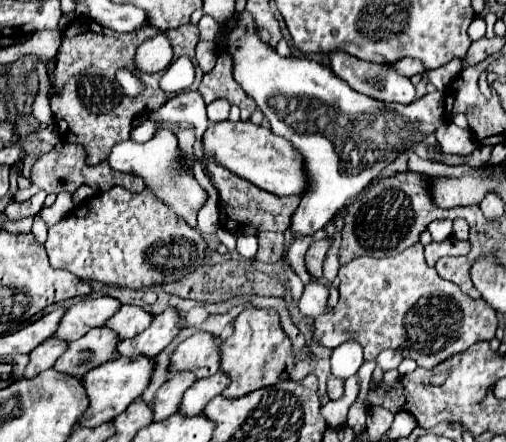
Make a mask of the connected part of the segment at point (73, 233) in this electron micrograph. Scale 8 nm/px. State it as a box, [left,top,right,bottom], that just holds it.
[45,187,205,289]

